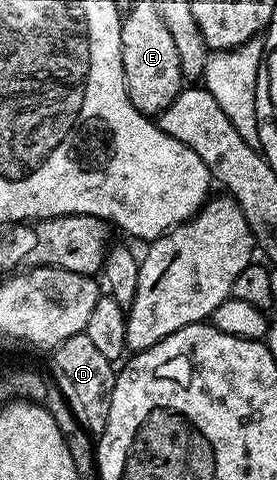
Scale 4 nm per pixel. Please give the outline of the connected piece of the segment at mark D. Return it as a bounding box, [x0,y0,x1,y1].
[49,333,116,436]

